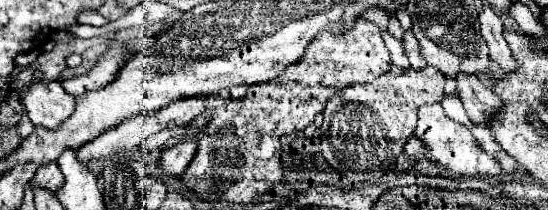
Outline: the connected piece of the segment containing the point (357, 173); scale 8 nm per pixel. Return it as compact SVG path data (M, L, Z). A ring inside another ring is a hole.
M393 65L371 84L343 88L327 102L323 110L325 120L321 124L321 156L333 170L347 176L355 184L381 182L391 172L395 174L395 162L407 140L415 134L419 106L429 100L441 103L445 97L444 86L444 74L433 66L416 71ZM385 78L389 78L391 84L381 86Z

